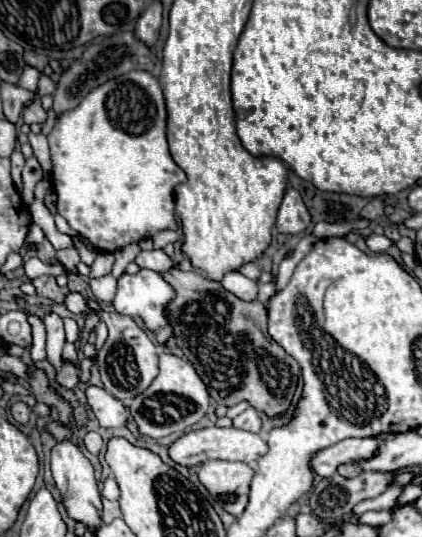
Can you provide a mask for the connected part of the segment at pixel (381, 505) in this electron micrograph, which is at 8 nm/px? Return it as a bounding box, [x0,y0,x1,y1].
[352,486,404,518]

